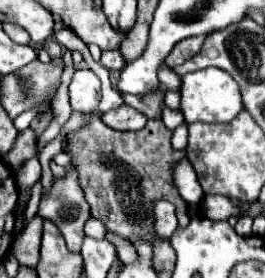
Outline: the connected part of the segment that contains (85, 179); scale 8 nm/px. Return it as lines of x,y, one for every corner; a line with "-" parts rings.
92,114
86,126
66,136
64,154
70,156
72,168
80,178
80,188
90,204
92,218
132,244
140,238
152,240
152,226
148,222
152,220
152,204
156,200
168,200
176,206
178,224
190,222
188,204
170,182
170,168
186,156
186,150
174,150
170,138
172,132
162,120
148,120
138,132
116,132
98,114

